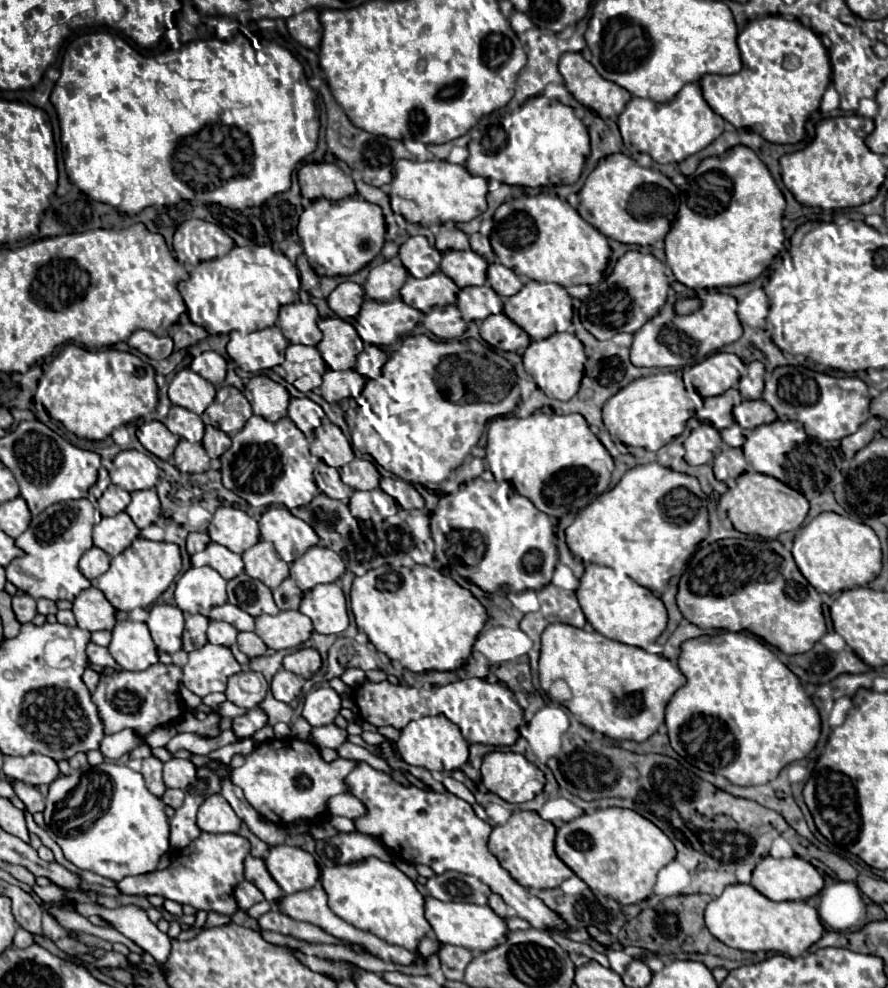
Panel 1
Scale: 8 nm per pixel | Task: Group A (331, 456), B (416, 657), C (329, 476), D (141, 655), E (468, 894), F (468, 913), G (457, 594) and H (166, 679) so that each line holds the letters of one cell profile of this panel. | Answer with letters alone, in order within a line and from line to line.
A
B G
C
D
E
F
H

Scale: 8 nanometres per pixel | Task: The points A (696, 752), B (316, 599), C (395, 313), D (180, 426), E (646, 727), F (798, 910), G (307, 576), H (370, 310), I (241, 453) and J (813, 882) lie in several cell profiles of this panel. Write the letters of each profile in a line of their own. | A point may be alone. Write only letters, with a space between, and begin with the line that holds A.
A
B
C H
D
E
F
G
I
J

